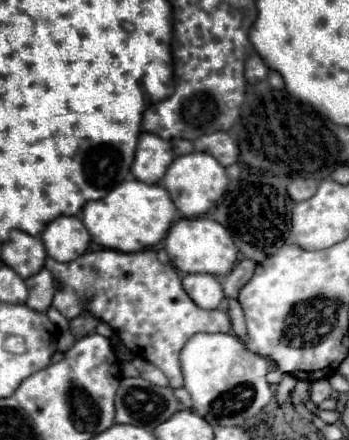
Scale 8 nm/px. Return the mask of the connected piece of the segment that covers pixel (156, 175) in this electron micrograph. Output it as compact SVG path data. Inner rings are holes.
M143 131L139 135L137 143L137 155L135 163L131 167L131 173L135 179L143 183L159 183L167 171L167 167L173 163L175 155L171 149L171 143Z

